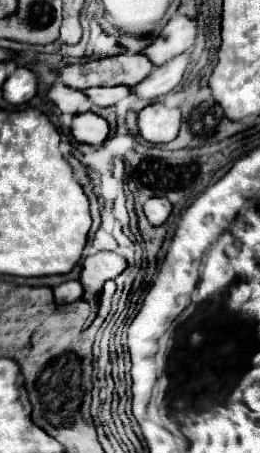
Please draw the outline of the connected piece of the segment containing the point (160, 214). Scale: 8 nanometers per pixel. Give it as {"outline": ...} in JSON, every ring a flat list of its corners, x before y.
{"outline":[[150,198,144,204,144,214,146,214,148,222,154,226,160,226,168,218,170,212,172,212,172,204,166,198]]}

